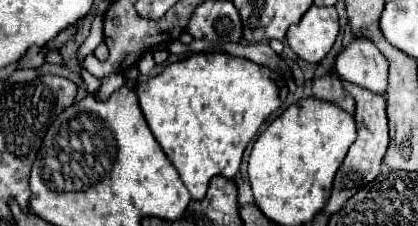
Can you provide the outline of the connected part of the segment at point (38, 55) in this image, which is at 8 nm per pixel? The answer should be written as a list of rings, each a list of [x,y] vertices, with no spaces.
[[[33,46],[21,56],[21,60],[17,64],[19,64],[19,68],[39,68],[39,66],[43,66],[43,62],[45,62],[45,48]]]

